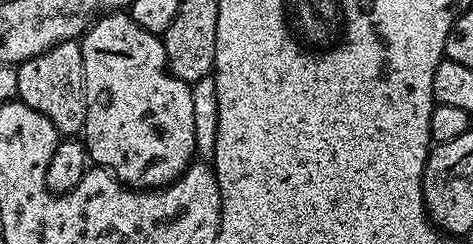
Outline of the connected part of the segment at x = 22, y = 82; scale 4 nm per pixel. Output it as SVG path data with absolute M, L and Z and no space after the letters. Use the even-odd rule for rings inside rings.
M67 40L34 58L24 60L16 68L17 97L38 114L46 114L59 130L61 137L76 138L84 131L86 122L86 78L82 70L80 40Z

